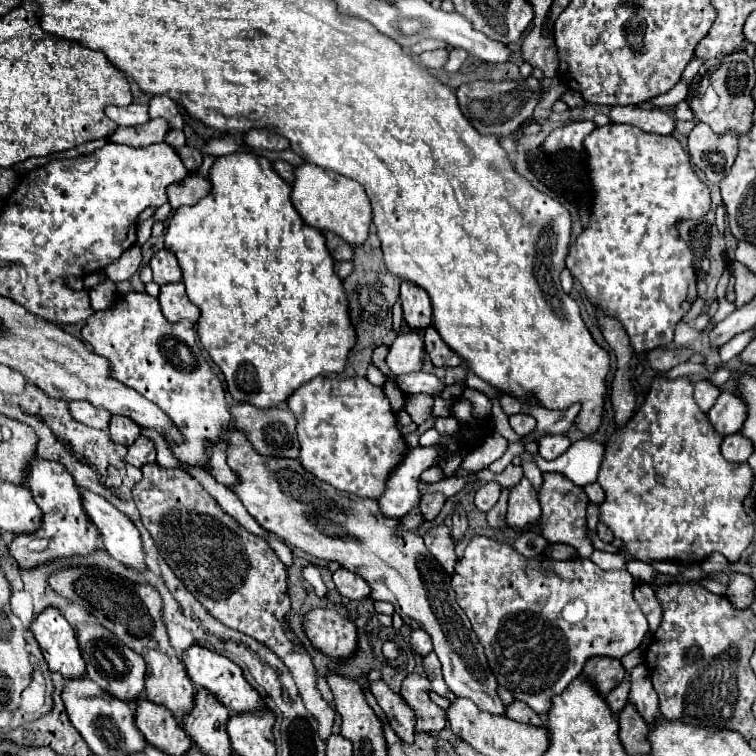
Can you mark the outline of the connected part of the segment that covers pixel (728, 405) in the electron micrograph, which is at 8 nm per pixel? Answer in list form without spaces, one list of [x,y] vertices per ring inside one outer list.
[[[722,392],[716,404],[710,408],[708,416],[714,428],[722,434],[740,432],[744,420],[746,420],[746,404],[742,398],[738,398],[734,392]]]

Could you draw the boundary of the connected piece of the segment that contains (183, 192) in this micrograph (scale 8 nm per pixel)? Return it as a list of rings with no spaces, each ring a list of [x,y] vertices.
[[[190,174],[186,176],[182,182],[172,184],[168,188],[168,200],[172,204],[172,210],[180,208],[180,206],[194,206],[198,204],[204,196],[210,194],[210,180],[202,178],[198,174]]]

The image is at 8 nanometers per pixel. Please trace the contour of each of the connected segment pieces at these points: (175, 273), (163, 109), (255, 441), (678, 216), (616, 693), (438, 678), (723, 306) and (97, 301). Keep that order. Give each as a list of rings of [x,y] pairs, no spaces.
[[[162,248],[158,250],[152,260],[150,266],[154,270],[154,282],[164,286],[164,284],[172,284],[172,282],[180,282],[182,280],[182,272],[178,266],[178,260],[174,256],[174,252]]]
[[[152,96],[150,98],[150,116],[166,118],[170,128],[184,128],[184,118],[178,112],[178,106],[168,96]]]
[[[234,404],[230,406],[230,414],[236,430],[246,434],[246,440],[252,444],[256,452],[270,458],[298,458],[298,438],[296,438],[296,418],[288,408],[268,408],[260,410],[252,404]]]
[[[610,122],[586,136],[584,152],[594,200],[588,226],[568,250],[566,268],[584,286],[590,302],[624,324],[636,352],[664,348],[672,344],[676,324],[690,310],[692,300],[696,300],[692,250],[680,240],[678,222],[704,216],[710,210],[710,190],[698,178],[690,156],[674,136],[650,134],[636,126]]]
[[[628,676],[624,678],[622,684],[618,684],[618,688],[614,688],[608,696],[606,696],[606,704],[608,708],[618,716],[618,712],[626,706],[628,702],[628,690],[630,690],[630,682],[628,682]]]
[[[430,652],[426,658],[424,658],[424,670],[426,670],[426,676],[430,678],[430,684],[432,684],[432,690],[438,692],[440,696],[448,698],[448,700],[454,700],[456,696],[446,688],[444,684],[444,678],[442,678],[442,668],[440,668],[440,660],[434,652]]]
[[[720,296],[720,298],[718,298],[718,312],[716,312],[716,316],[712,318],[712,322],[718,324],[720,320],[724,320],[724,318],[726,318],[728,314],[732,314],[734,310],[736,310],[736,306],[734,306],[732,302],[728,302],[724,296]]]
[[[102,274],[100,284],[90,288],[88,292],[90,292],[90,306],[92,306],[92,310],[94,312],[96,310],[106,310],[112,304],[114,296],[116,296],[116,284]]]

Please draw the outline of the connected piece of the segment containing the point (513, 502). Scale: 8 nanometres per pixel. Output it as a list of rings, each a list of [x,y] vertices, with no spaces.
[[[522,478],[518,484],[510,488],[508,514],[506,514],[508,526],[516,530],[526,530],[540,518],[540,512],[542,512],[540,502],[534,488],[530,488],[530,480]]]

